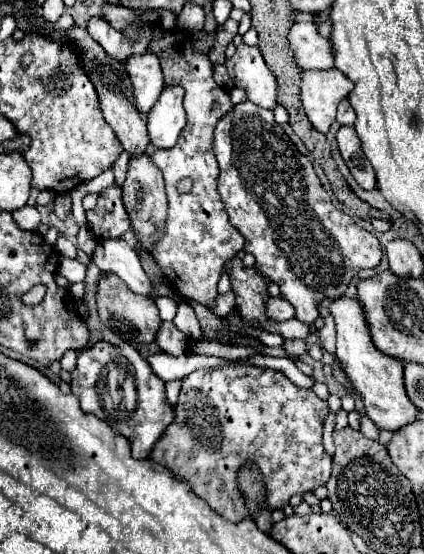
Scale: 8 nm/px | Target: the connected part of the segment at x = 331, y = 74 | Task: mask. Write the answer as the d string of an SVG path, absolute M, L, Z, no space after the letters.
M337 69L303 71L301 73L301 101L303 109L315 129L327 133L335 121L337 105L353 89L353 81Z

